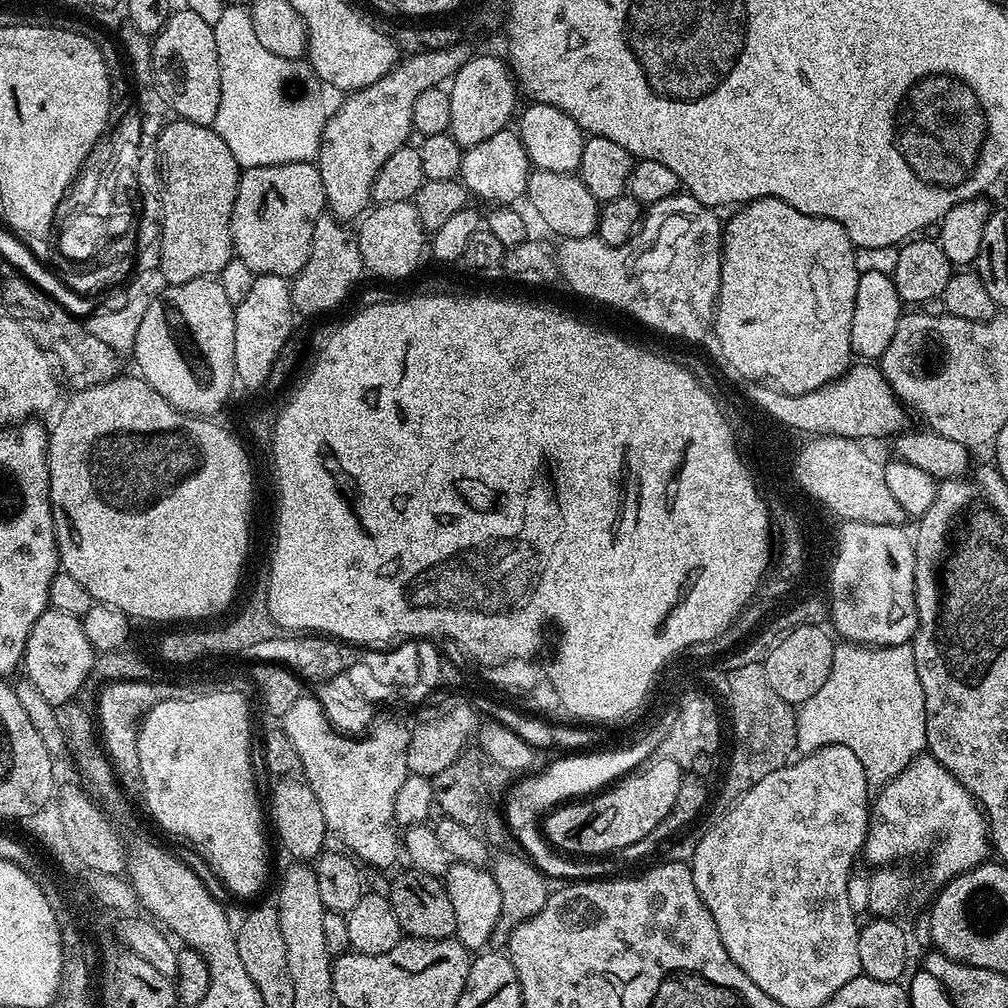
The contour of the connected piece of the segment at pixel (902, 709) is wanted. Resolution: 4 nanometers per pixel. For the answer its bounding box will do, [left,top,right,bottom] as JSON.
[800,642,926,784]

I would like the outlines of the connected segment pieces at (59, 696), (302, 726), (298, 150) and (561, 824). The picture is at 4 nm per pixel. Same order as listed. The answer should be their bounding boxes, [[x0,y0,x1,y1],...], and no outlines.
[[23,607,94,706],[282,694,410,868],[214,6,326,168],[542,758,682,858]]

